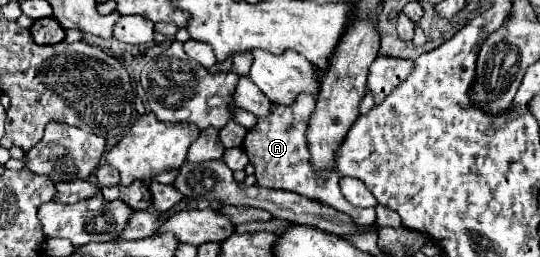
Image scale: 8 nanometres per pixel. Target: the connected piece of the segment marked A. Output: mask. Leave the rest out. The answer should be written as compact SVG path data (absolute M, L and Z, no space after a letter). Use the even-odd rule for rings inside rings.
M299 94L297 102L293 102L293 106L273 104L269 116L257 118L257 124L251 130L247 130L243 150L247 152L249 162L255 166L257 184L265 186L265 188L281 188L281 190L297 192L297 194L307 196L307 198L329 202L329 206L337 208L339 212L349 214L361 226L375 224L375 210L353 208L345 200L345 196L339 190L341 176L337 170L333 170L329 174L327 172L313 174L313 170L309 166L309 150L307 150L307 138L305 138L307 122L309 122L313 108L315 108L315 96L313 94Z

